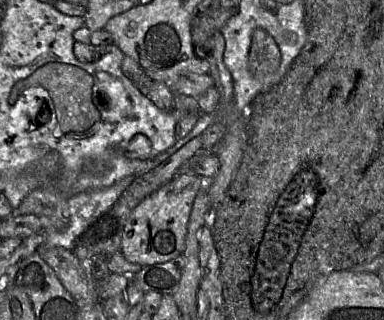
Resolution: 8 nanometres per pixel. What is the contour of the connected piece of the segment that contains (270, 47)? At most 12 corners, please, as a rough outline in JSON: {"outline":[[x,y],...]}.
{"outline":[[263,28],[251,35],[248,70],[256,79],[274,73],[281,53]]}

